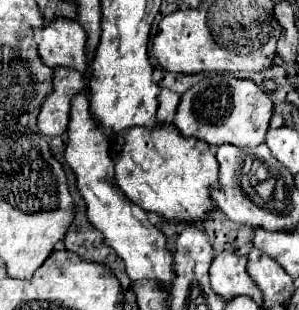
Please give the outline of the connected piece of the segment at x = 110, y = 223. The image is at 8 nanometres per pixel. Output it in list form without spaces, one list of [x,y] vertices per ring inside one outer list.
[[[83,91],[75,97],[71,107],[71,119],[69,119],[69,147],[65,151],[65,159],[69,167],[77,175],[77,187],[81,197],[87,203],[87,217],[93,223],[95,229],[99,229],[105,237],[105,243],[117,251],[117,255],[125,261],[127,275],[135,279],[157,279],[163,289],[171,287],[171,277],[175,275],[171,271],[173,255],[165,249],[165,235],[149,223],[147,213],[139,209],[131,199],[125,197],[125,193],[115,185],[113,179],[113,161],[109,157],[109,143],[103,137],[103,131],[99,125],[95,125],[95,119],[89,115],[89,93]]]

